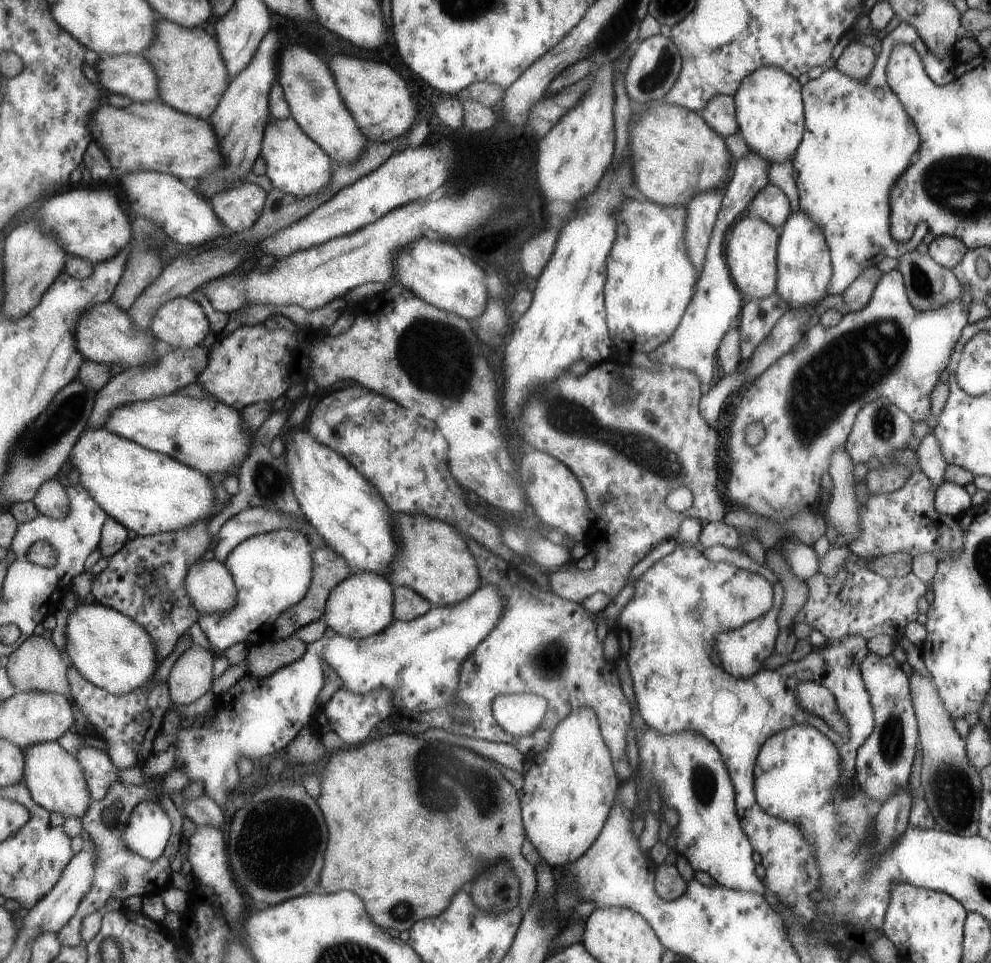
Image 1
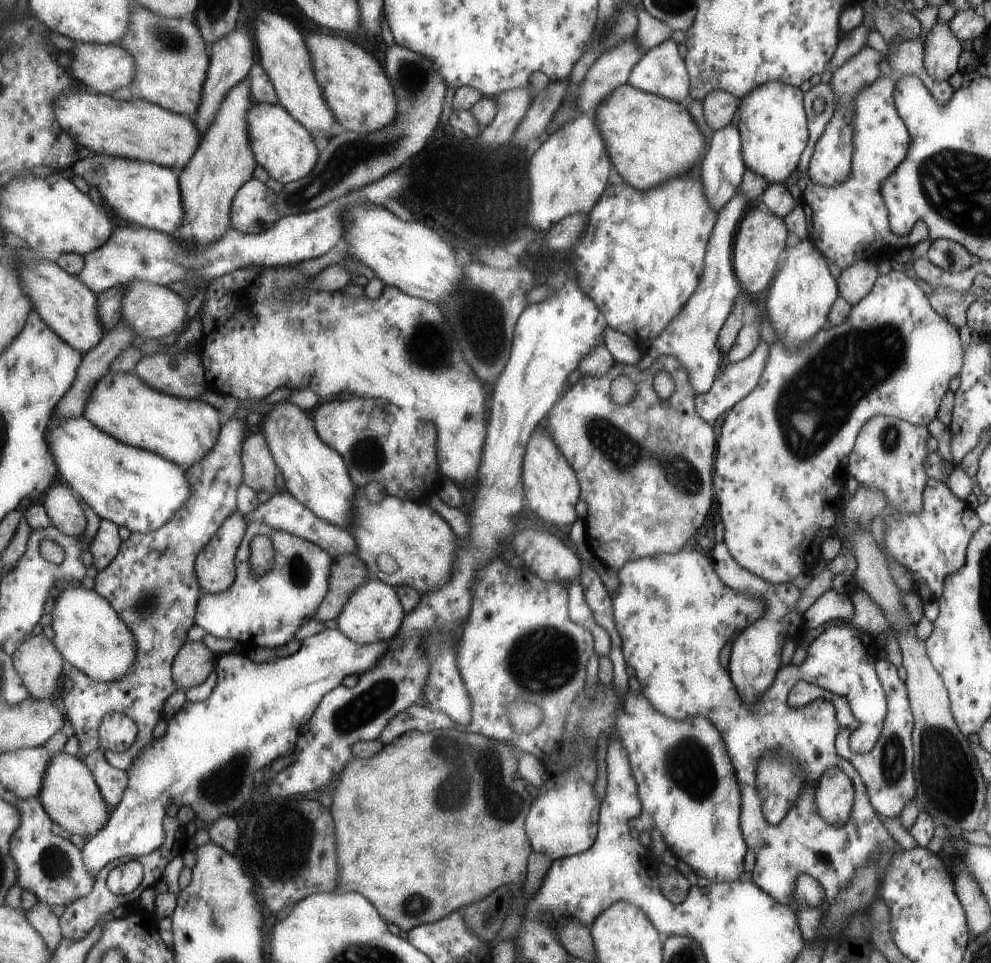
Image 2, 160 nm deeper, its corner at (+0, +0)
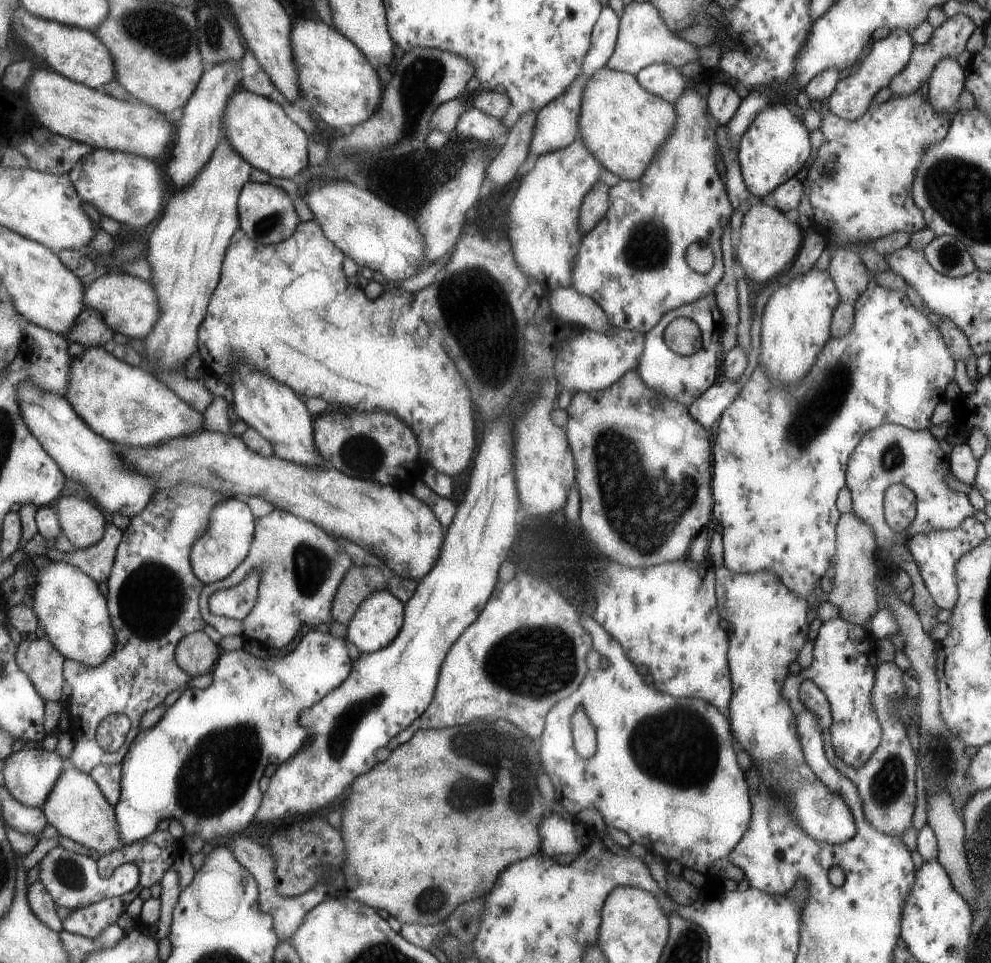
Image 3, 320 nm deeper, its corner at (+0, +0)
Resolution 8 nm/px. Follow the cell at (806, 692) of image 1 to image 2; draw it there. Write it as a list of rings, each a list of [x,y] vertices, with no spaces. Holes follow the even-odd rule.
[[[877,658],[874,660],[874,669],[886,698],[886,715],[879,738],[877,738],[869,752],[857,754],[848,747],[849,735],[855,730],[857,722],[849,710],[849,702],[843,697],[819,688],[814,684],[797,681],[792,686],[791,692],[788,693],[787,701],[790,707],[797,707],[798,709],[815,699],[823,699],[831,704],[833,711],[835,711],[837,724],[835,736],[836,753],[842,759],[850,762],[857,774],[860,774],[864,786],[867,788],[869,802],[875,808],[877,816],[895,818],[903,810],[903,806],[913,796],[916,796],[916,778],[913,778],[912,769],[913,750],[911,750],[911,740],[909,740],[909,732],[911,732],[911,726],[915,724],[915,719],[909,712],[910,704],[907,704],[908,692],[905,692],[905,684],[897,678],[898,672],[895,672],[895,666],[887,659],[881,660]]]

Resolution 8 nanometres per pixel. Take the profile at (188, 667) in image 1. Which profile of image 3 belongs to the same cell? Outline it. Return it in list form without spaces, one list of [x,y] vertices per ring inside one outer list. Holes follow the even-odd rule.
[[[196,631],[186,635],[176,649],[179,667],[193,678],[209,676],[220,661],[223,651],[207,632]]]

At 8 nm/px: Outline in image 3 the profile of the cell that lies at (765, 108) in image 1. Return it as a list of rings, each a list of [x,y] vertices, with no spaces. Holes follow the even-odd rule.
[[[771,102],[757,114],[740,138],[736,158],[744,185],[753,201],[761,200],[776,186],[788,181],[793,174],[801,170],[805,160],[809,158],[809,134],[797,117],[799,116],[793,116],[787,110],[787,106]]]

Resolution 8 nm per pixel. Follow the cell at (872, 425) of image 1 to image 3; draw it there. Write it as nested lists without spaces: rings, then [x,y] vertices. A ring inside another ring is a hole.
[[[883,423],[864,434],[847,464],[846,487],[852,498],[852,513],[872,528],[876,542],[876,560],[884,569],[879,572],[879,576],[887,580],[891,580],[897,570],[897,566],[893,566],[890,556],[887,555],[892,547],[905,546],[906,542],[919,532],[957,528],[965,518],[973,516],[974,509],[971,508],[967,496],[945,486],[945,474],[950,470],[949,460],[937,446],[935,438],[929,434],[929,429],[912,431],[901,425]],[[893,483],[906,486],[913,491],[916,498],[914,519],[900,533],[885,524],[882,509],[884,490]]]

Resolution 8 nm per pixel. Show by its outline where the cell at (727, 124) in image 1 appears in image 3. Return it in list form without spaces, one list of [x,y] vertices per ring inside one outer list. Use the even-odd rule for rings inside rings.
[[[725,83],[712,84],[706,96],[709,116],[715,123],[725,125],[736,115],[742,100],[734,88]]]

